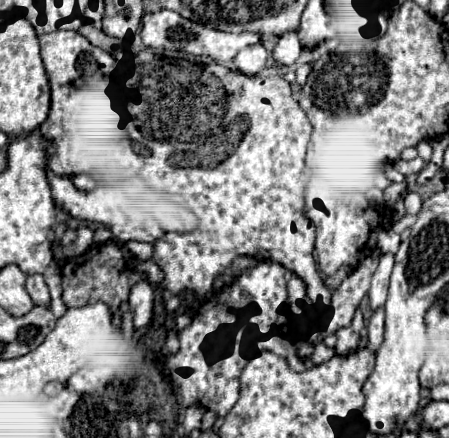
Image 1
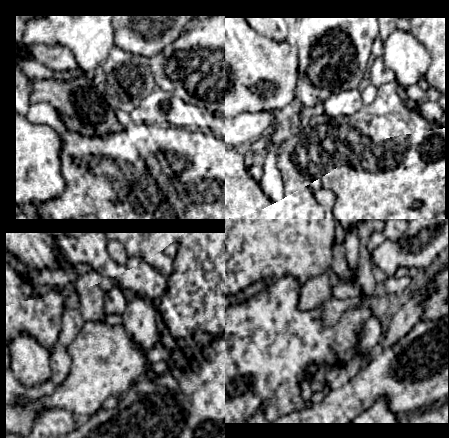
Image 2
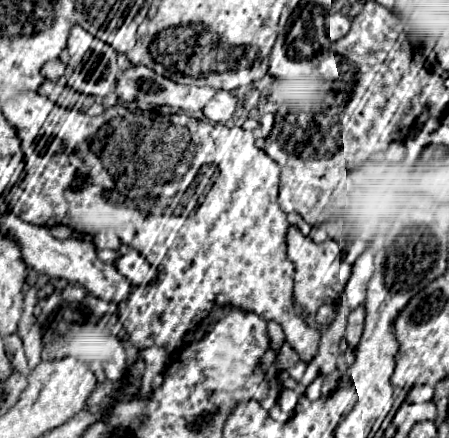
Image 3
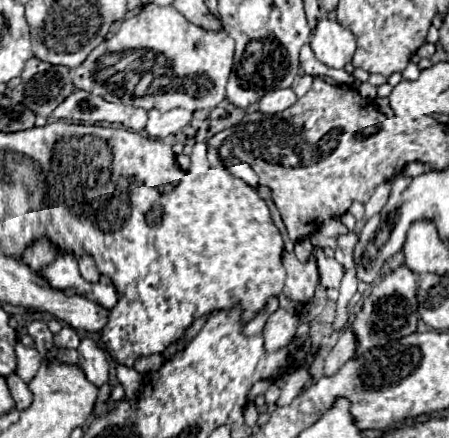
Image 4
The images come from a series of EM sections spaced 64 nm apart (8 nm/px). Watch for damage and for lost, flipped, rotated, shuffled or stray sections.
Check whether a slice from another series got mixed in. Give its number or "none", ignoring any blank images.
none

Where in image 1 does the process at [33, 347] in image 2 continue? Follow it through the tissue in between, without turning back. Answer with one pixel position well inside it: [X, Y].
[9, 290]

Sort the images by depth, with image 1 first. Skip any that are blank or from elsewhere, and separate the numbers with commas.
1, 3, 4, 2

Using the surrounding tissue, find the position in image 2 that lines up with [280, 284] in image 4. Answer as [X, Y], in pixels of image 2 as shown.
[326, 269]

